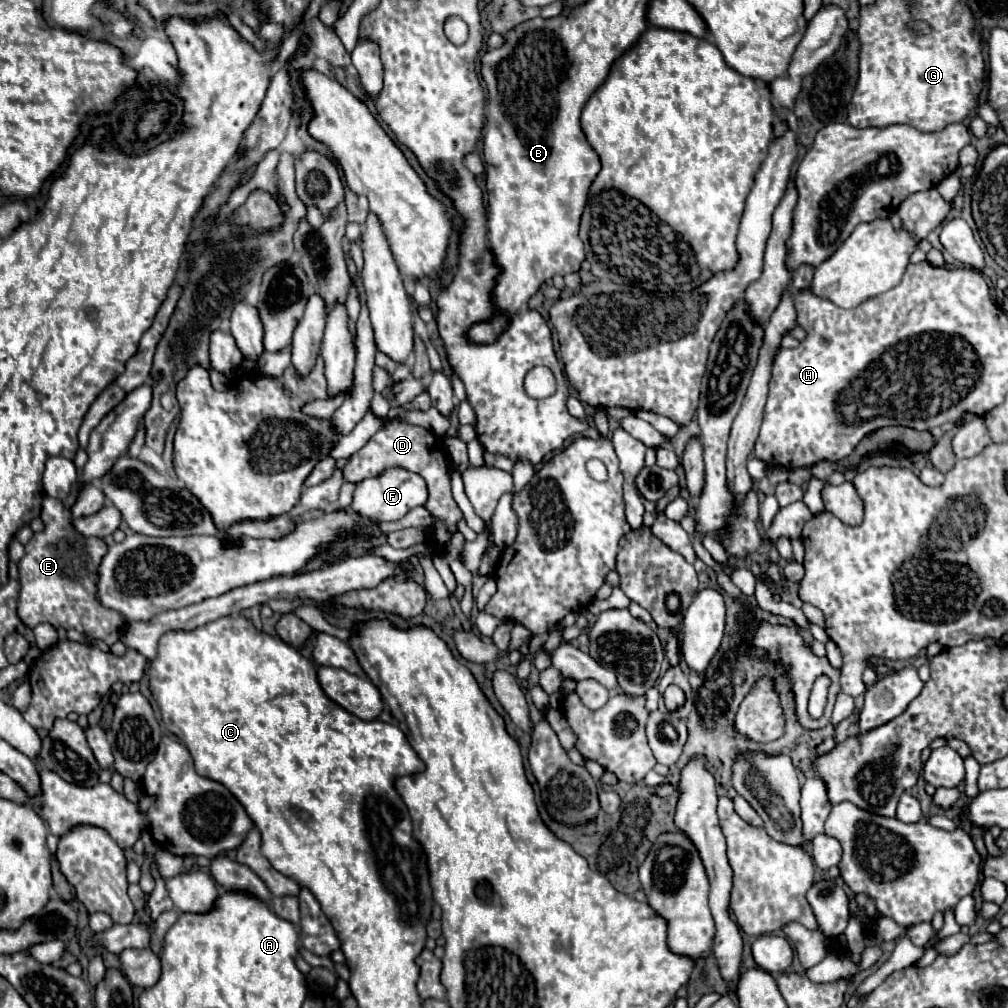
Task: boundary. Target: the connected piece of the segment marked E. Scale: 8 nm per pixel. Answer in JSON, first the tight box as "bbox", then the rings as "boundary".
{"bbox":[18,497,124,645],"boundary":[[[44,497],[42,521],[46,529],[36,533],[28,545],[26,553],[18,561],[20,571],[20,591],[18,591],[18,617],[28,627],[34,629],[38,623],[50,623],[54,627],[76,629],[84,635],[106,641],[108,645],[120,639],[124,619],[112,609],[104,609],[96,601],[96,569],[100,557],[106,553],[106,543],[98,537],[80,537],[70,525],[70,511],[60,499]]]}

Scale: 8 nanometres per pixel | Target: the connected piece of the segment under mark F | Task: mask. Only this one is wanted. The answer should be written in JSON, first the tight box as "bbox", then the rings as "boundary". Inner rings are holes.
{"bbox":[352,467,428,521],"boundary":[[[390,467],[380,475],[364,479],[356,485],[352,509],[356,509],[362,517],[372,517],[378,521],[396,521],[404,517],[410,509],[418,505],[426,505],[426,501],[428,501],[428,489],[426,489],[426,481],[420,475],[404,467]]]}

